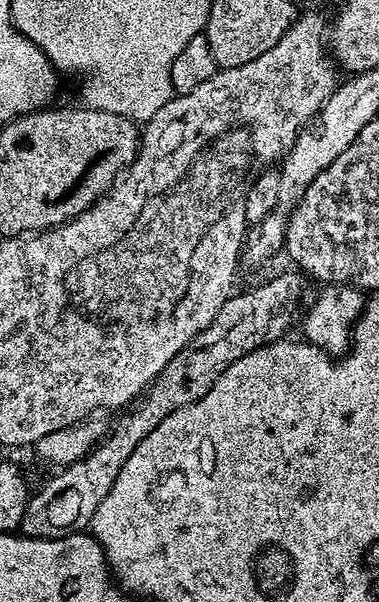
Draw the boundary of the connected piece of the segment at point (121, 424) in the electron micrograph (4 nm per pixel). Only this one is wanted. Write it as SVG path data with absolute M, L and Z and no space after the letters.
M294 273L279 274L264 286L245 294L232 293L227 302L221 304L221 312L213 316L213 324L202 330L184 350L177 352L169 364L165 364L137 404L118 415L120 418L116 420L111 435L109 430L106 437L92 446L84 458L62 467L36 494L34 491L28 497L27 515L21 520L18 533L25 538L64 538L86 531L91 525L93 512L97 512L97 504L105 500L117 472L121 472L121 464L125 464L137 444L141 444L141 440L145 440L145 436L149 436L149 432L153 432L153 428L157 428L165 416L177 412L177 408L185 408L201 400L201 396L205 396L205 392L217 384L221 372L225 372L229 364L269 342L280 341L286 335L283 333L295 318L295 305L303 294L305 283L302 273Z

